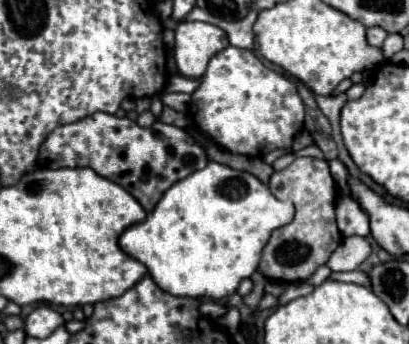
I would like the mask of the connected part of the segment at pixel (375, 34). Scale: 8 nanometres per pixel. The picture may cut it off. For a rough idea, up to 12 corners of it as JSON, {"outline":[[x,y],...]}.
{"outline":[[367,28],[369,46],[381,48],[387,32],[383,28]]}

